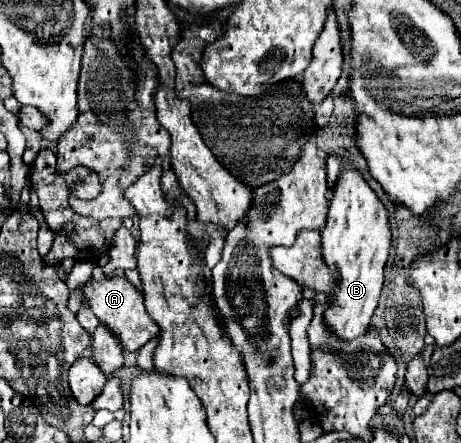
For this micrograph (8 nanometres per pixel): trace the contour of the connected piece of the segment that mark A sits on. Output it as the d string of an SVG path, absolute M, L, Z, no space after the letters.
M111 277L111 279L103 279L103 281L87 281L83 291L71 291L69 297L69 311L71 313L79 313L79 309L87 305L95 317L99 319L99 323L103 323L105 327L109 327L113 331L113 335L119 339L123 351L139 351L149 339L155 339L159 335L159 327L155 325L155 321L147 315L145 305L143 305L143 295L125 279L125 277Z

